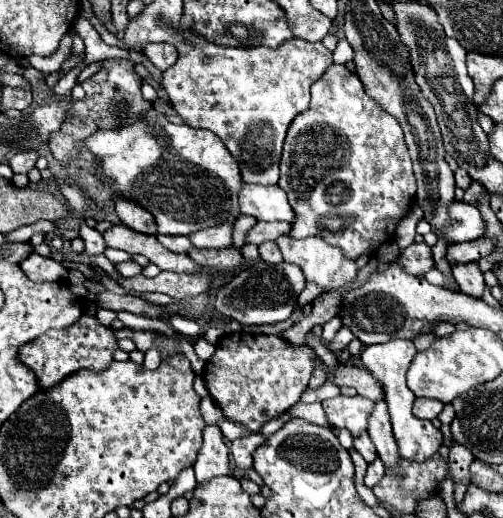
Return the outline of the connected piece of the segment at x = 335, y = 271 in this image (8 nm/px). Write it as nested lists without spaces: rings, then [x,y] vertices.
[[[283,235],[275,241],[283,253],[283,259],[295,263],[305,273],[305,279],[317,283],[325,291],[339,289],[351,283],[357,275],[355,261],[349,261],[341,255],[339,247],[311,237],[311,239],[289,239]]]

